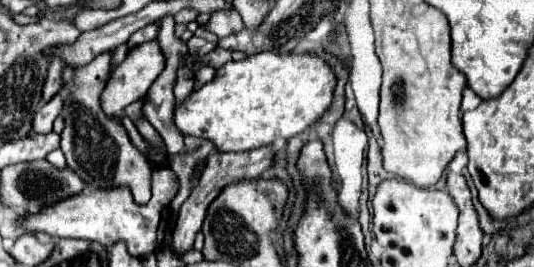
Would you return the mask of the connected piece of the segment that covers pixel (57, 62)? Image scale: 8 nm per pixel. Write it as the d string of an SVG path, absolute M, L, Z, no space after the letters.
M55 57L49 65L47 71L47 81L45 81L45 89L43 89L43 99L49 101L55 93L59 93L59 89L63 87L63 67L65 67L65 59Z

